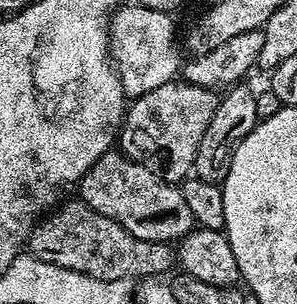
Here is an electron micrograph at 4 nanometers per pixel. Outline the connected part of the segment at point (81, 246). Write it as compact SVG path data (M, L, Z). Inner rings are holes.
M83 200L67 201L55 211L49 212L33 228L26 242L31 256L103 281L126 281L136 277L152 279L164 275L160 273L177 264L178 257L171 244L138 239L130 235L130 231L126 231L126 227L122 227L113 217L94 211Z

